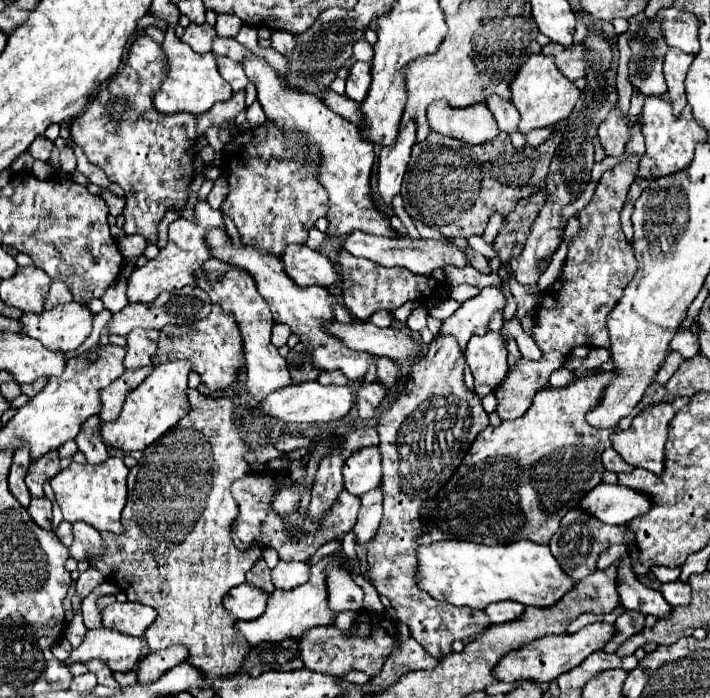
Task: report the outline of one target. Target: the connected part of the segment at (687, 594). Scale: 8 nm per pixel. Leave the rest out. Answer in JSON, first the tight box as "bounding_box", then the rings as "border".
{"bounding_box":[661,581,691,607],"border":[[[681,581],[663,583],[663,585],[661,585],[661,593],[663,593],[665,601],[667,601],[671,607],[689,605],[689,601],[691,601],[691,587],[689,587],[687,583],[681,583]]]}

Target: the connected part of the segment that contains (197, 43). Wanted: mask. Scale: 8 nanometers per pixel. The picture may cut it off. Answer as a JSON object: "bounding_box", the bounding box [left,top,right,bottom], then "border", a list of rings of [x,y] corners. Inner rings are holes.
{"bounding_box":[181,23,215,53],"border":[[[191,23],[185,29],[181,41],[187,43],[189,47],[195,47],[197,53],[209,53],[211,51],[211,39],[213,39],[213,35],[215,35],[215,29],[211,25],[207,25],[207,23],[203,23],[203,25]]]}

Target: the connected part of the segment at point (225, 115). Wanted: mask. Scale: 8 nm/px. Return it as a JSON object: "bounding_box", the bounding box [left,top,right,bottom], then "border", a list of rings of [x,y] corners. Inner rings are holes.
{"bounding_box":[197,91,245,135],"border":[[[245,91],[233,93],[229,101],[213,105],[209,111],[198,116],[197,132],[203,135],[209,127],[223,127],[223,123],[233,123],[237,113],[245,109]]]}

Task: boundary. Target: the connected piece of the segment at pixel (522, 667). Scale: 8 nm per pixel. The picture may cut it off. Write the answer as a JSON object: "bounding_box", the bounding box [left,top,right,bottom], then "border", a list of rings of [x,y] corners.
{"bounding_box":[495,623,615,681],"border":[[[593,623],[583,627],[581,631],[569,635],[547,635],[541,637],[539,641],[533,641],[531,645],[525,645],[523,649],[517,649],[515,653],[507,653],[507,657],[503,657],[495,669],[495,677],[499,681],[521,681],[521,679],[531,679],[531,681],[553,681],[559,675],[571,671],[573,667],[577,667],[585,657],[589,657],[591,653],[603,649],[603,645],[613,637],[615,633],[615,625],[607,625],[607,623]]]}

